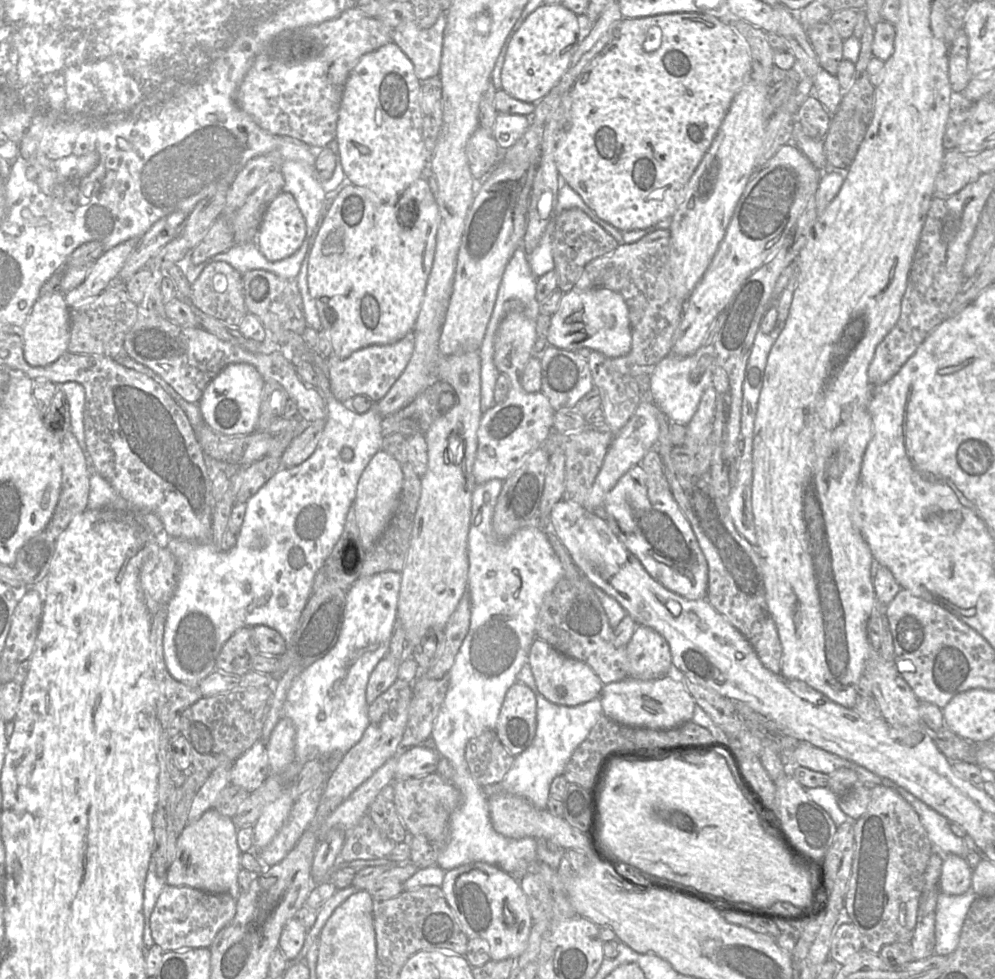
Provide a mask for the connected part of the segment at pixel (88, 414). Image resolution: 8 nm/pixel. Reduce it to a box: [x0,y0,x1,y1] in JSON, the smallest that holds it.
[36,351,216,544]

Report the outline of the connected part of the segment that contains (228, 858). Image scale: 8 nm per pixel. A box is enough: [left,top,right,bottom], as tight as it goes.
[166,810,242,899]

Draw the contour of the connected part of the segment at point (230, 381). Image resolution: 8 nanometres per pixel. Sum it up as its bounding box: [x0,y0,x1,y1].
[198,364,265,435]

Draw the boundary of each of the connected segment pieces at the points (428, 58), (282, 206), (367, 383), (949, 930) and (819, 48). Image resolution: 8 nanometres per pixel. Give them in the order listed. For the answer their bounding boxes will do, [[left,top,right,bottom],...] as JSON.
[[393,13,446,81],[256,191,306,261],[328,334,414,402],[934,888,977,955],[807,21,843,76]]

